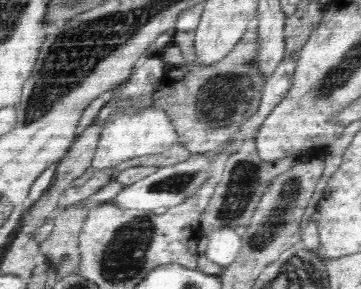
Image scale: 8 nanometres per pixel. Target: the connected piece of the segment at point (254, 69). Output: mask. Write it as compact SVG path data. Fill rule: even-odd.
M254 23L234 45L234 49L218 63L197 65L195 61L184 61L175 42L166 46L158 55L165 62L171 63L171 68L165 73L165 82L161 88L152 93L153 107L161 109L170 118L179 143L192 154L206 153L222 147L240 129L242 123L246 123L258 111L267 79L258 68L258 31Z

